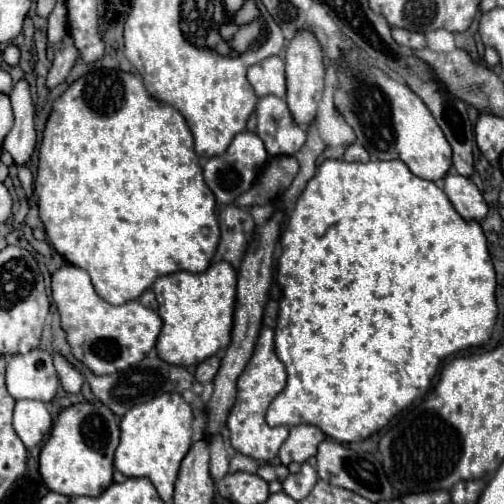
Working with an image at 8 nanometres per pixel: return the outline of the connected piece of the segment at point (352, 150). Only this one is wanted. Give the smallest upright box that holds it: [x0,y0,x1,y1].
[343,144,369,162]

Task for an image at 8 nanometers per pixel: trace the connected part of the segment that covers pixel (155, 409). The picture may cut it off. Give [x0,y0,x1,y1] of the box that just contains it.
[115,392,193,502]

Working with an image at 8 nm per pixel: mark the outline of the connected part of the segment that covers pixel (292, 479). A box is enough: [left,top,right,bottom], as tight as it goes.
[283,464,317,500]

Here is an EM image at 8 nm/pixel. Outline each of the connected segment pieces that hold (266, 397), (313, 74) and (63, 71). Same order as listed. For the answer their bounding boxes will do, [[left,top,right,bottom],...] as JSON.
[[227,328,289,462],[285,30,323,126],[47,36,77,90]]

